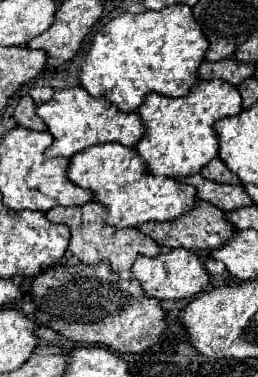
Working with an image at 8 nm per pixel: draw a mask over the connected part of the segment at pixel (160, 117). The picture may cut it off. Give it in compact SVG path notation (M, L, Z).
M198 80L188 96L164 98L158 94L148 94L136 114L142 118L146 128L144 136L134 146L136 154L144 160L146 172L154 176L190 176L198 174L204 164L218 156L218 140L214 132L214 122L226 116L242 112L240 94L236 86L224 80Z

